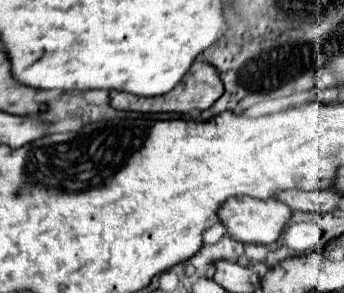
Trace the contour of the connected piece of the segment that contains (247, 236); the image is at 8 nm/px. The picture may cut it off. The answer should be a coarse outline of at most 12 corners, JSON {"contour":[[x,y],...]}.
{"contour":[[232,197],[222,225],[240,243],[276,243],[292,211],[276,199]]}

